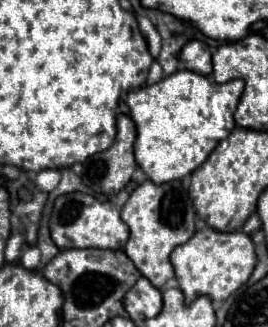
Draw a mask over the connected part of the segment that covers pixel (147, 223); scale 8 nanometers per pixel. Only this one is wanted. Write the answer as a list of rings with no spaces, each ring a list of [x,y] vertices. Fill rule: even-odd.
[[[147,179],[131,193],[127,203],[123,205],[121,219],[131,229],[131,237],[125,245],[125,251],[135,263],[135,267],[139,267],[141,275],[147,277],[155,287],[161,289],[165,281],[169,281],[175,275],[169,255],[177,245],[189,241],[195,233],[195,215],[197,213],[191,203],[191,197],[181,181],[155,185]]]

